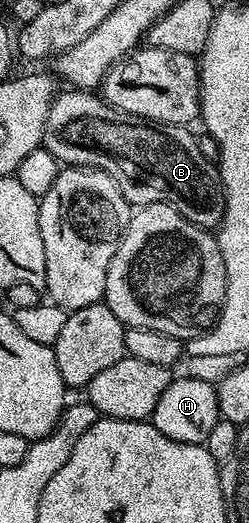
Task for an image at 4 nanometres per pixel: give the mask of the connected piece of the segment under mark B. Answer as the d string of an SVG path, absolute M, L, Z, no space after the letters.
M90 90L59 91L50 104L44 126L42 144L63 165L76 168L99 168L104 170L120 186L126 201L132 206L147 204L170 204L180 210L194 225L212 230L221 225L226 209L225 188L215 161L205 158L198 144L197 135L186 126L151 123L136 116L116 115L101 95Z

